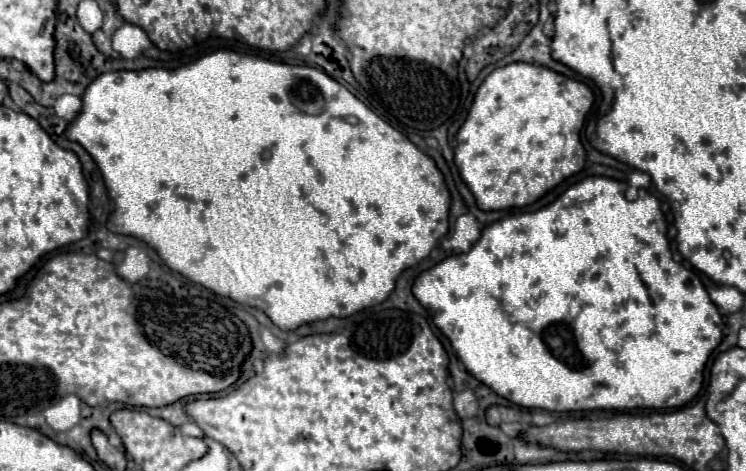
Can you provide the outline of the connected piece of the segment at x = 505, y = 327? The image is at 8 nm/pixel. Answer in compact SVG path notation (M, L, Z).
M586 177L568 187L558 199L538 211L520 213L484 227L482 237L472 245L468 253L450 255L432 269L422 271L412 285L412 293L422 303L422 307L430 311L434 325L448 337L452 349L456 351L468 373L514 405L546 411L674 409L686 405L698 395L706 361L722 339L724 321L696 273L684 269L672 259L664 231L666 223L660 211L660 203L650 191L638 189L638 197L634 201L628 201L626 183L608 177Z

